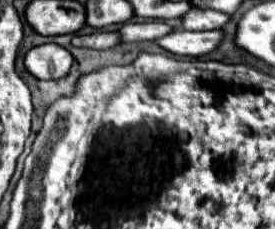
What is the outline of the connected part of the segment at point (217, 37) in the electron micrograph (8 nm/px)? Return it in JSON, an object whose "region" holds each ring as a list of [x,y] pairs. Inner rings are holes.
{"region":[[[174,30],[158,40],[154,40],[162,50],[168,50],[174,56],[204,56],[212,52],[212,48],[222,40],[220,30],[210,32],[190,32],[190,30]]]}

